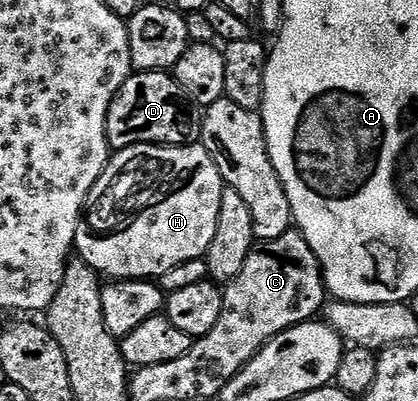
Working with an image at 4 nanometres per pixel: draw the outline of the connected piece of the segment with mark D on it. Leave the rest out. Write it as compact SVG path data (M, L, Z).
M162 70L132 73L114 96L106 120L108 144L113 151L143 142L183 146L199 139L201 125L197 107L189 103L175 77Z

